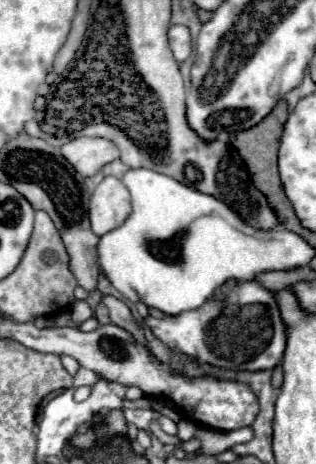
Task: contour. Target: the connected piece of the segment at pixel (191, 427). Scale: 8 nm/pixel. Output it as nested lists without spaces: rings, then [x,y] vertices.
[[[179,420],[177,422],[177,428],[179,428],[179,434],[177,436],[181,440],[191,440],[195,436],[195,430],[197,430],[197,426],[193,422],[189,422],[189,420]]]

